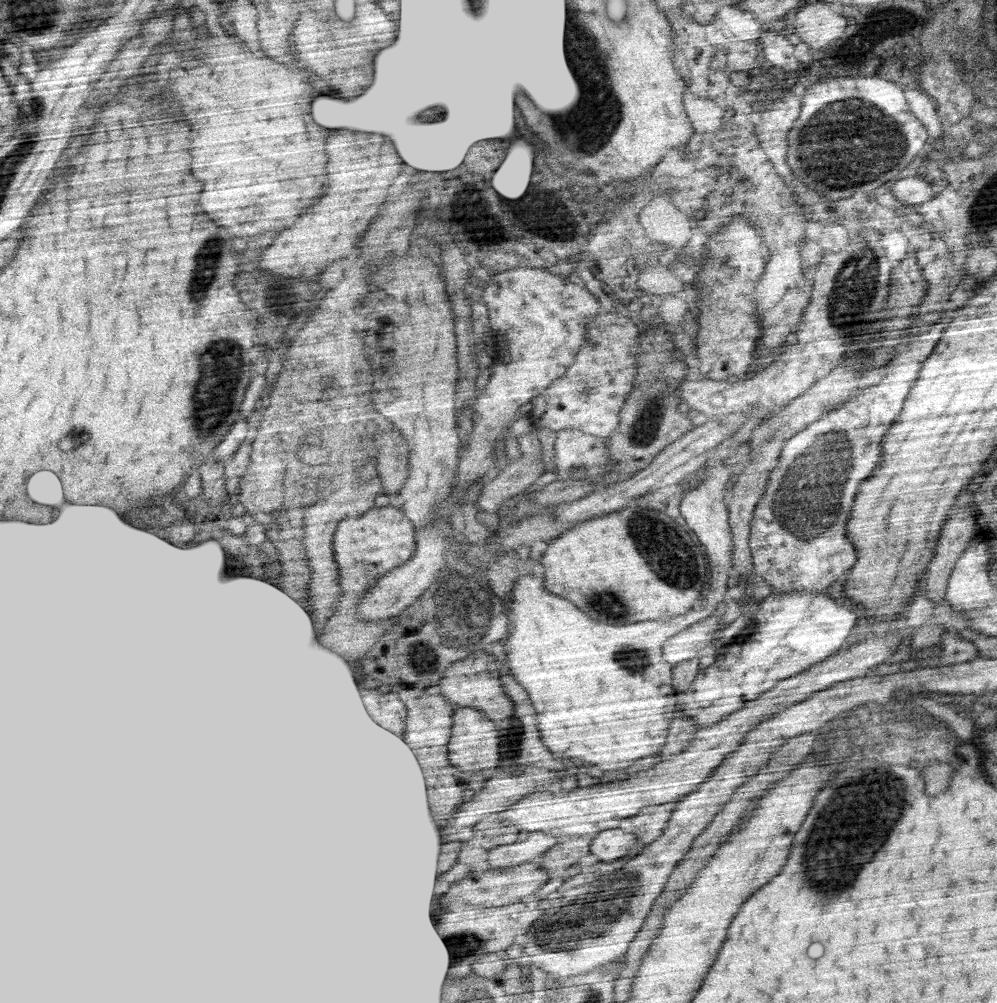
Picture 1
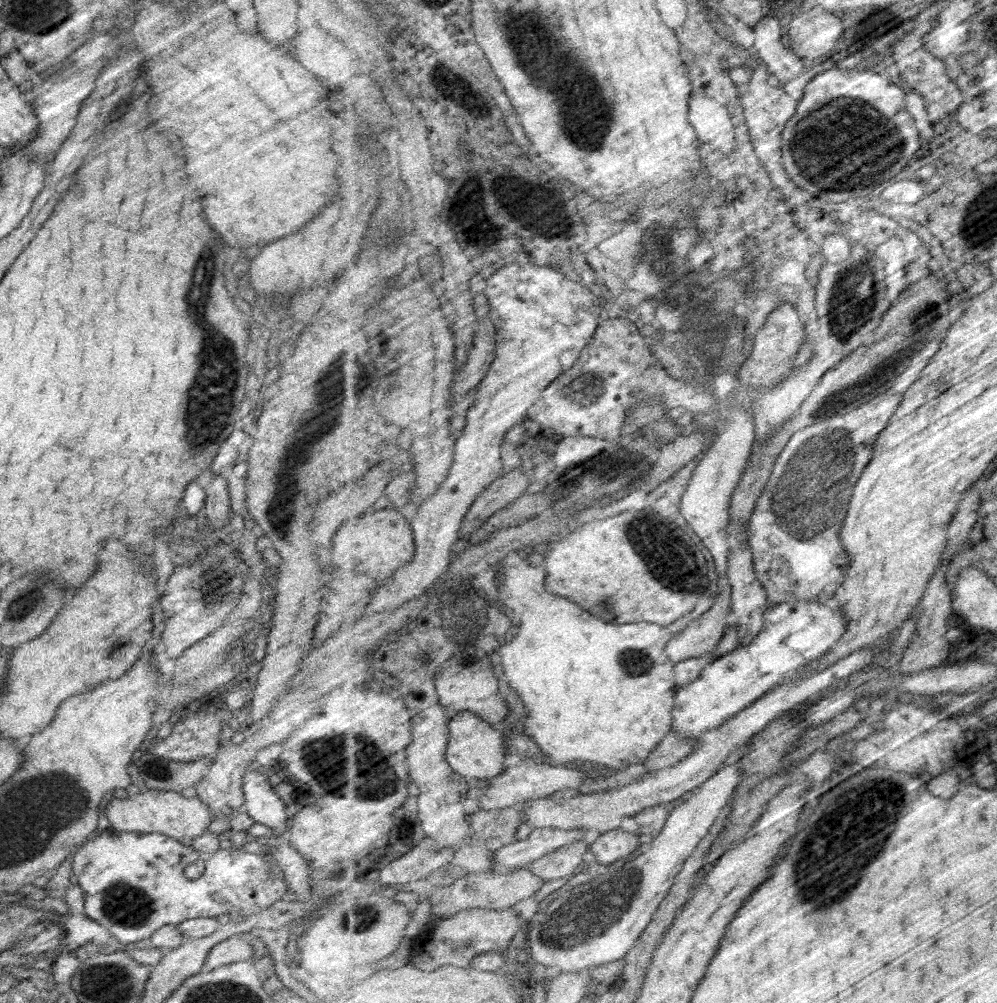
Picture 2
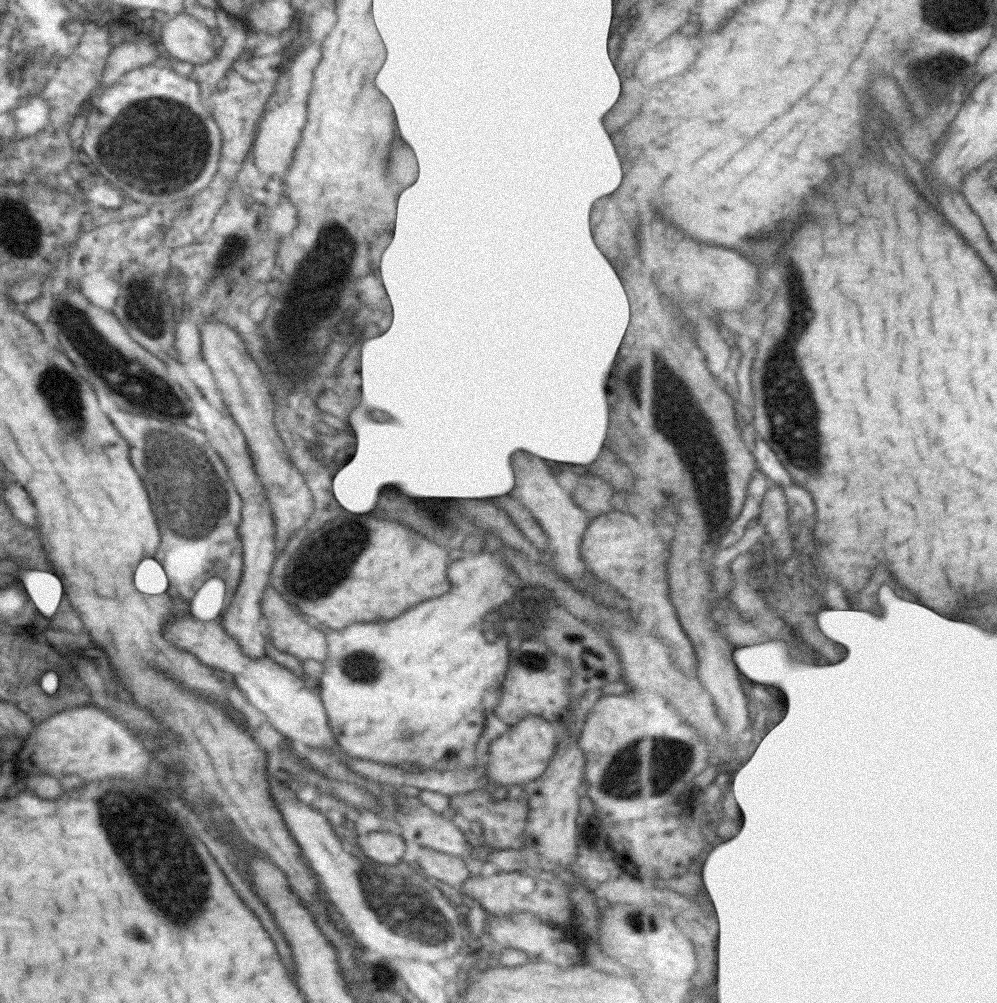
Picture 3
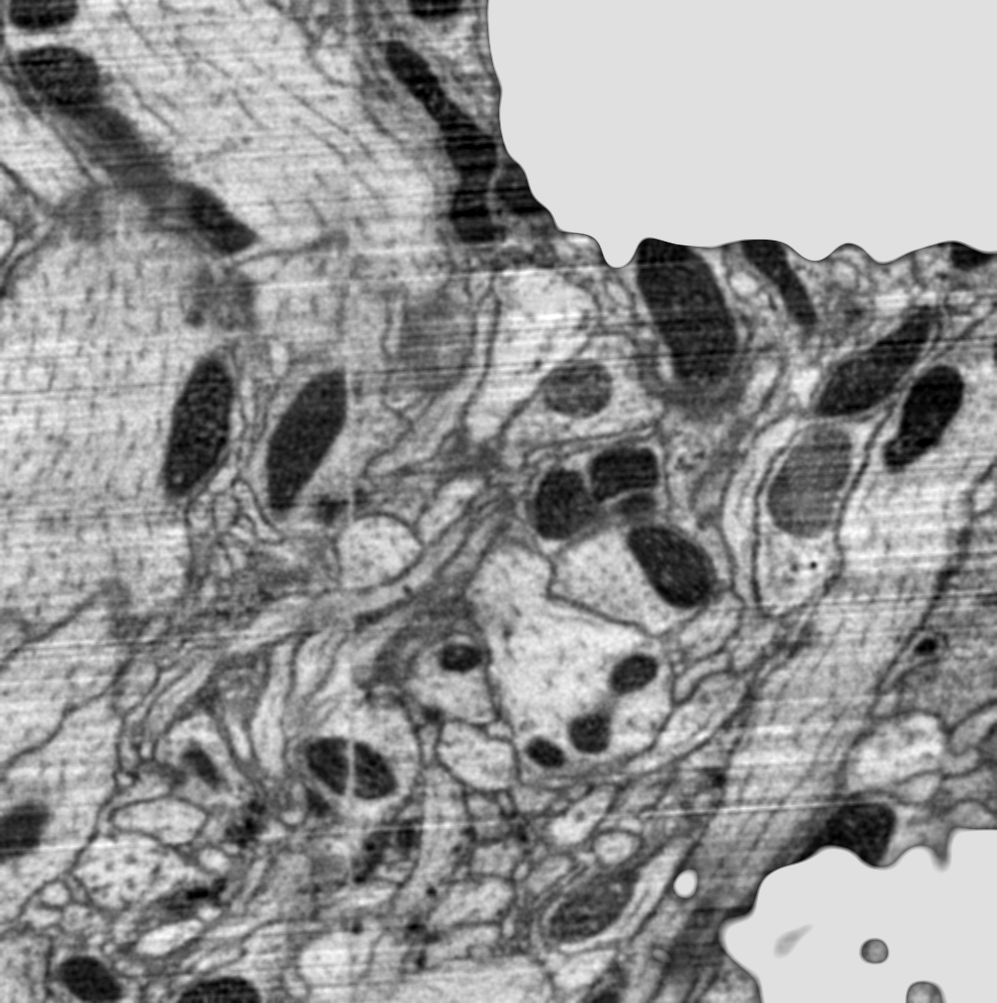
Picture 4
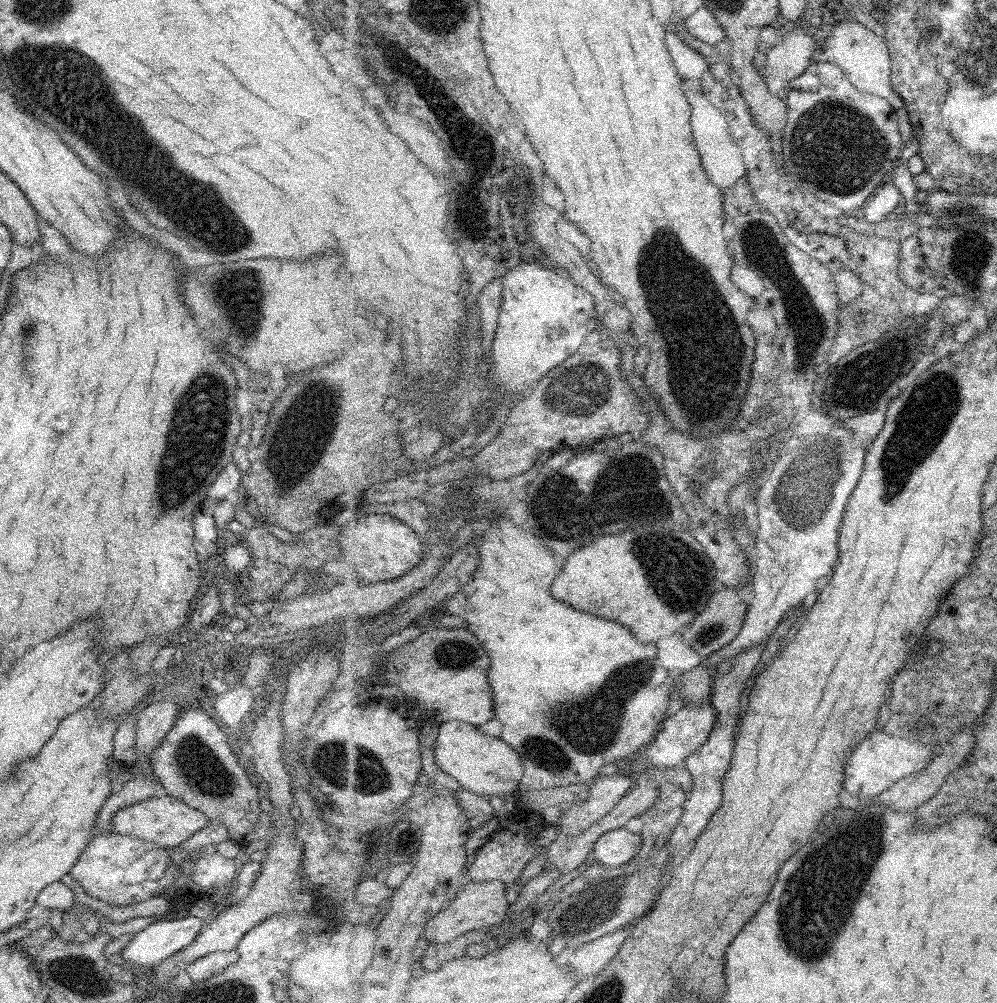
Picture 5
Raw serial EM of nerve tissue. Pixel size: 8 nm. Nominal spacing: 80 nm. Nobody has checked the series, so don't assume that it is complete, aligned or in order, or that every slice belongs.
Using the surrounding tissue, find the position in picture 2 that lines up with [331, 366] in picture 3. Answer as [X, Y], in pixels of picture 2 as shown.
[665, 366]

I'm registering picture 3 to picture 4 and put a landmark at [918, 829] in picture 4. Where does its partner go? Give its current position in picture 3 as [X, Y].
[78, 829]

